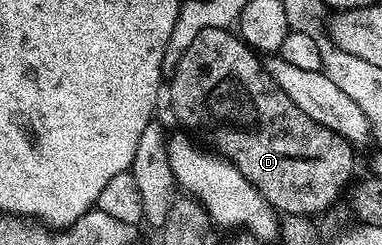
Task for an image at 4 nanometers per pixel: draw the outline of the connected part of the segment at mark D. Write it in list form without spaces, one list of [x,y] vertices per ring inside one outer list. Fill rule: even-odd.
[[[206,28],[196,34],[192,45],[184,51],[169,76],[168,91],[169,87],[170,107],[182,126],[179,128],[193,133],[211,152],[221,155],[240,169],[242,176],[275,212],[282,214],[283,211],[289,217],[314,217],[314,214],[328,210],[337,199],[339,202],[340,192],[347,186],[354,171],[355,148],[349,140],[317,124],[294,105],[266,72],[263,60],[233,30]]]

